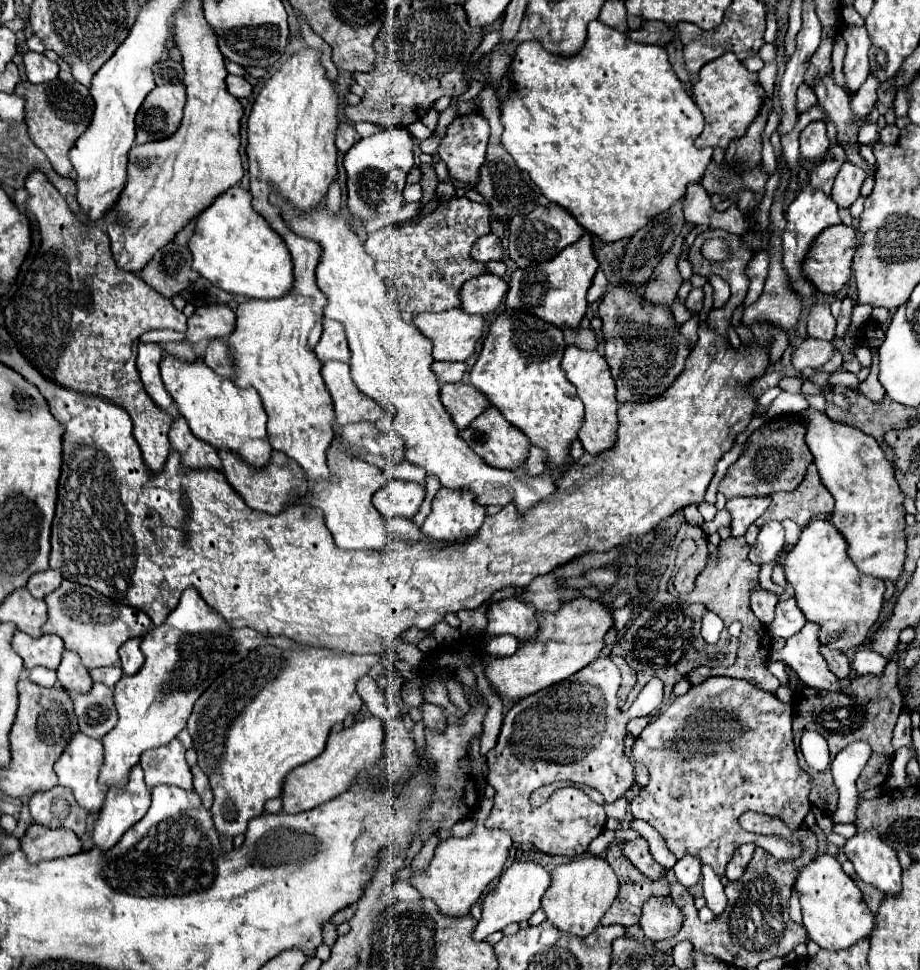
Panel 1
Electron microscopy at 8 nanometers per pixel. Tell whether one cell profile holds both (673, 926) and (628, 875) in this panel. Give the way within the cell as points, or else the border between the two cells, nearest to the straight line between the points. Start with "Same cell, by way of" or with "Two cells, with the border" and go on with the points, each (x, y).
Two cells, with the border (638, 923), (639, 919), (641, 918), (643, 905), (646, 904), (646, 902), (650, 900), (651, 897), (670, 896)

